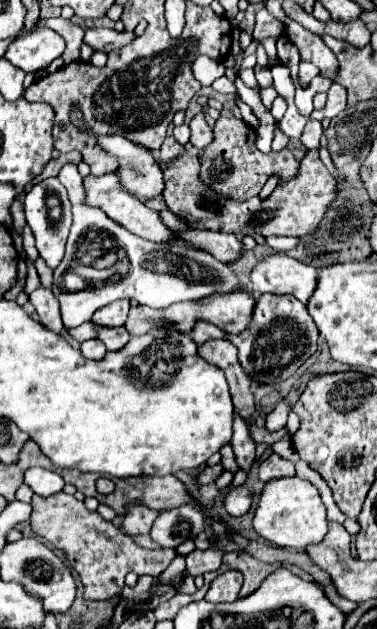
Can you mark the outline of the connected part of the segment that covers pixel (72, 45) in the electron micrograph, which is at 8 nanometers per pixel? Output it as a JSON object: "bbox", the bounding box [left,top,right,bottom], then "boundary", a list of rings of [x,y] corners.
{"bbox":[39,18,83,64],"boundary":[[[49,18],[49,20],[39,20],[39,24],[45,24],[49,28],[53,28],[55,32],[59,32],[66,42],[66,48],[62,54],[65,64],[79,60],[81,56],[81,44],[83,44],[83,28],[73,24],[71,20],[65,18]]]}

